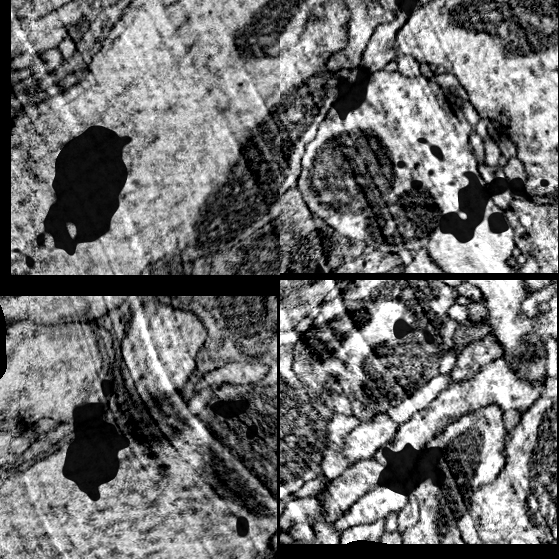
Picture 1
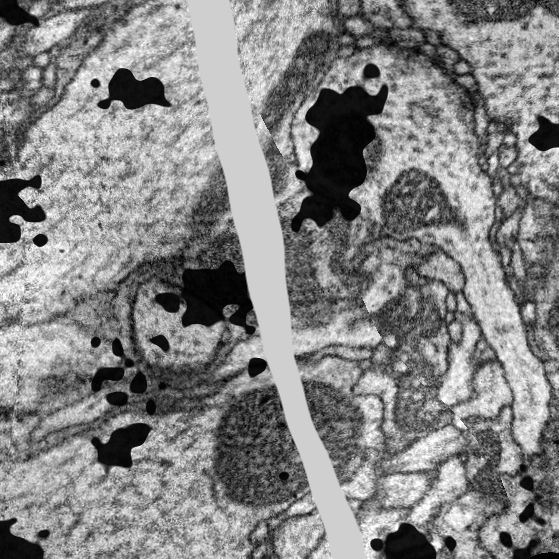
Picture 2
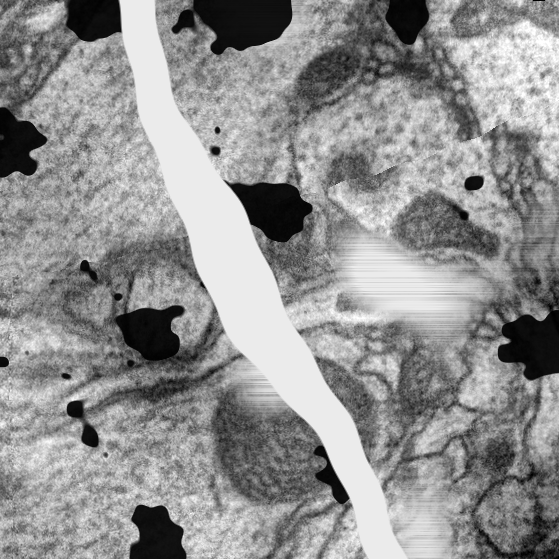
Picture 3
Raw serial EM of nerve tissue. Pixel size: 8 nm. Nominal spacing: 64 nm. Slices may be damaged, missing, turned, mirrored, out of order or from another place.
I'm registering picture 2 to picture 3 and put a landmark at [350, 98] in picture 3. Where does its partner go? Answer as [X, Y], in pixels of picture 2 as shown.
[334, 74]

